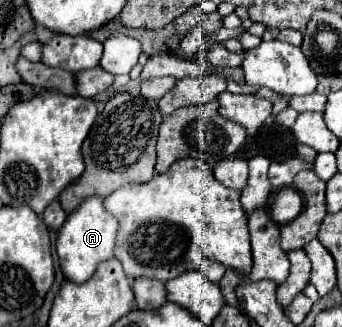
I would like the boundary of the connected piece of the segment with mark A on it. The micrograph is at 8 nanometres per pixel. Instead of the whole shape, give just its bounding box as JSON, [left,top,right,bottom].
[56,196,118,284]

